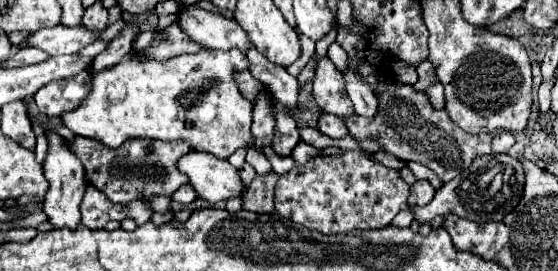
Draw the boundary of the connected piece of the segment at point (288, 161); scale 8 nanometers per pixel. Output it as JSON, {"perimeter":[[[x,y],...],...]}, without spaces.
{"perimeter":[[[269,146],[264,147],[262,152],[266,155],[266,158],[270,160],[272,168],[274,168],[278,174],[286,174],[286,172],[290,172],[290,170],[296,166],[296,162],[294,162],[290,156],[278,156]]]}

